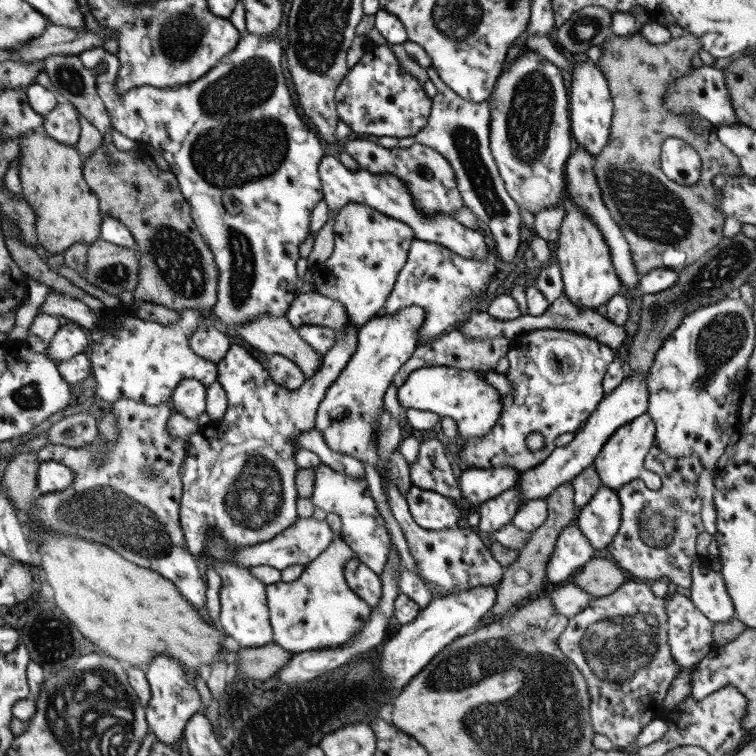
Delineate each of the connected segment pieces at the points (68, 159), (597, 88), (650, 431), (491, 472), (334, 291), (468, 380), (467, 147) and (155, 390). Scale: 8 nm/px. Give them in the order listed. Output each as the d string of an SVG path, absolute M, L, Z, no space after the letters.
M78 112L80 136L76 148L54 141L40 130L20 140L20 168L18 178L22 185L24 201L34 211L35 231L39 250L43 255L63 253L76 243L92 244L100 238L103 217L99 201L85 182L83 159L90 157L102 145L103 135Z
M592 61L574 63L569 90L569 111L573 140L590 154L600 154L610 136L614 103L611 99L608 81L602 70Z
M647 413L639 418L634 418L616 430L615 434L611 434L592 464L596 467L602 485L618 490L631 480L642 479L651 487L657 486L657 477L646 470L643 465L648 451L655 445L655 434L654 421Z
M469 467L460 476L459 487L464 499L478 506L517 484L523 472L516 467L489 469Z
M350 202L337 211L333 232L334 250L324 268L316 268L320 272L314 272L314 291L342 301L349 314L349 322L361 327L382 315L386 299L407 262L408 249L415 234L404 222L356 202Z
M433 366L413 370L404 384L397 388L397 399L406 410L426 410L438 414L441 418L454 419L457 422L459 441L462 438L469 440L469 438L484 436L498 422L498 415L502 411L501 392L477 376L479 376L478 371L462 370L452 366Z
M434 67L428 68L427 72L429 80L436 85L437 93L432 98L426 126L415 136L416 143L436 150L448 160L464 206L478 217L487 233L492 234L497 252L504 258L513 258L520 246L522 220L516 202L507 194L490 150L491 104L488 100L477 103L462 98L442 82Z
M121 303L117 308L106 308L103 318L100 318L98 327L102 330L102 338L99 342L89 346L88 355L92 363L92 374L95 376L95 386L93 392L104 402L116 402L121 398L135 399L136 402L143 402L150 406L158 406L167 402L172 396L174 389L185 378L195 378L204 386L208 386L217 381L217 363L212 360L205 360L198 356L189 345L189 338L192 333L202 326L202 321L208 324L215 324L209 314L198 310L180 310L181 317L173 324L166 326L160 322L152 322L151 319L142 319L132 309L132 305Z

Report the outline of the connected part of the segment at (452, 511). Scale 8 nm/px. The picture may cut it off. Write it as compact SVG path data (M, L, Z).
M416 485L410 487L409 493L406 496L409 506L410 514L416 521L418 526L425 528L426 530L444 530L454 529L460 526L465 520L464 511L455 505L454 500L445 497L442 494L438 494L434 490L424 490Z

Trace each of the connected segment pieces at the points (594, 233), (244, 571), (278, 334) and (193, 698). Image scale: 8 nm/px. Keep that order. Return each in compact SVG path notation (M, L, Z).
M562 202L566 214L559 228L559 237L553 256L557 259L563 279L563 294L581 309L602 310L604 305L620 292L620 280L612 266L609 246L599 226L576 204Z
M213 560L210 567L213 567L222 579L219 625L227 636L231 636L242 649L260 648L274 643L265 589L267 585L251 574L250 566L235 564L233 560Z
M257 314L255 318L239 324L235 328L236 334L240 335L248 344L264 354L282 355L296 363L304 373L305 378L310 378L322 366L323 356L319 355L311 346L300 336L297 328L285 317L275 316L274 314Z
M156 655L149 666L144 669L151 690L151 699L145 706L145 717L151 734L166 745L177 747L188 720L193 714L202 711L202 700L196 686L188 683L188 675L178 662L168 656Z

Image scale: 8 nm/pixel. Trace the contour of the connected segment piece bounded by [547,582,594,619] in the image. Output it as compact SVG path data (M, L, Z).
M568 582L551 589L547 594L551 598L554 609L558 613L567 616L568 619L573 618L574 615L584 610L590 600L592 600L592 597L594 597L581 590L573 582Z

